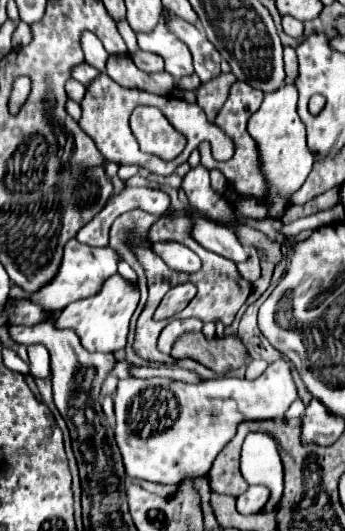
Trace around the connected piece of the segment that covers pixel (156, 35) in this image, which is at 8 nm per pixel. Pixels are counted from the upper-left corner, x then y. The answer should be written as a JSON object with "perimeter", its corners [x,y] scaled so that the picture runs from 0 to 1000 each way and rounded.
{"perimeter":[[[464,34],[452,56],[429,60],[429,64],[400,64],[400,87],[406,94],[429,94],[429,98],[470,98],[470,109],[481,117],[481,136],[499,139],[510,147],[510,154],[539,143],[557,139],[557,105],[545,87],[516,75],[481,49],[475,49],[475,34]]]}

